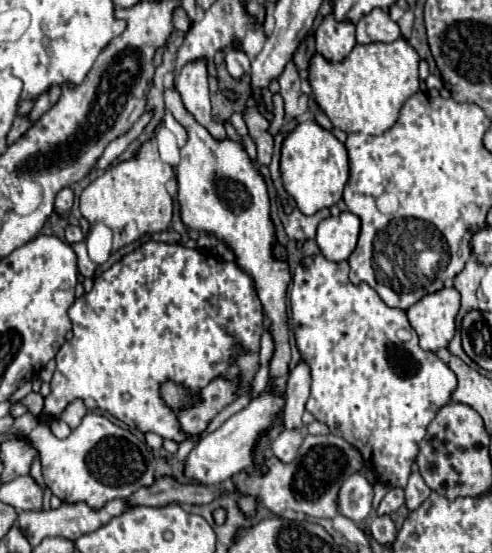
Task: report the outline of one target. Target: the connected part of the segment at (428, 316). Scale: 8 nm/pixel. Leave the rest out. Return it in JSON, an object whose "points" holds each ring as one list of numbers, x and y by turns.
{"points":[[442,287,432,295,416,301,408,311,408,321,420,337,420,347,436,351,448,347,456,333,456,315,460,309,460,293,454,287]]}

